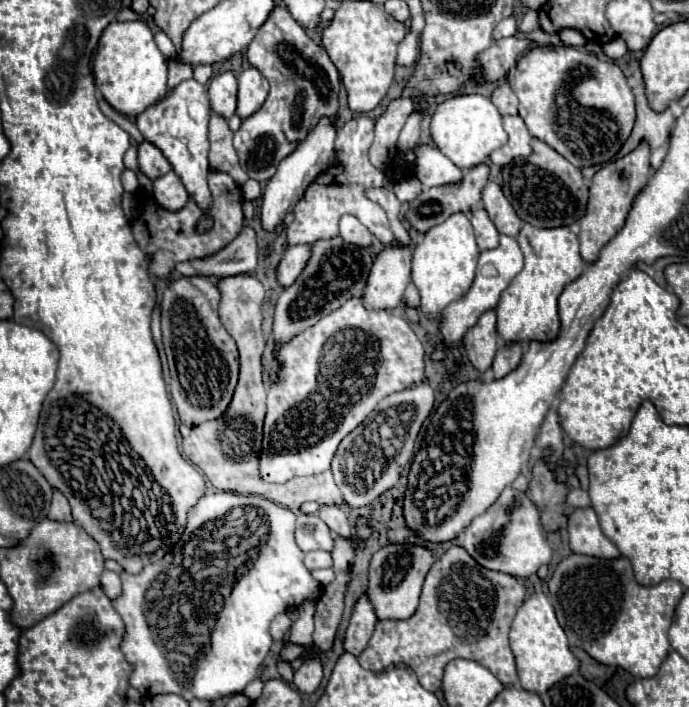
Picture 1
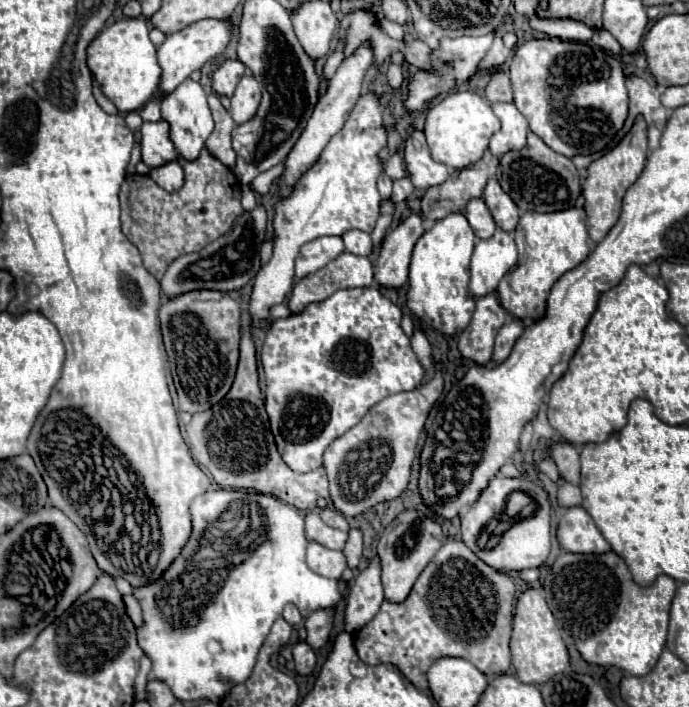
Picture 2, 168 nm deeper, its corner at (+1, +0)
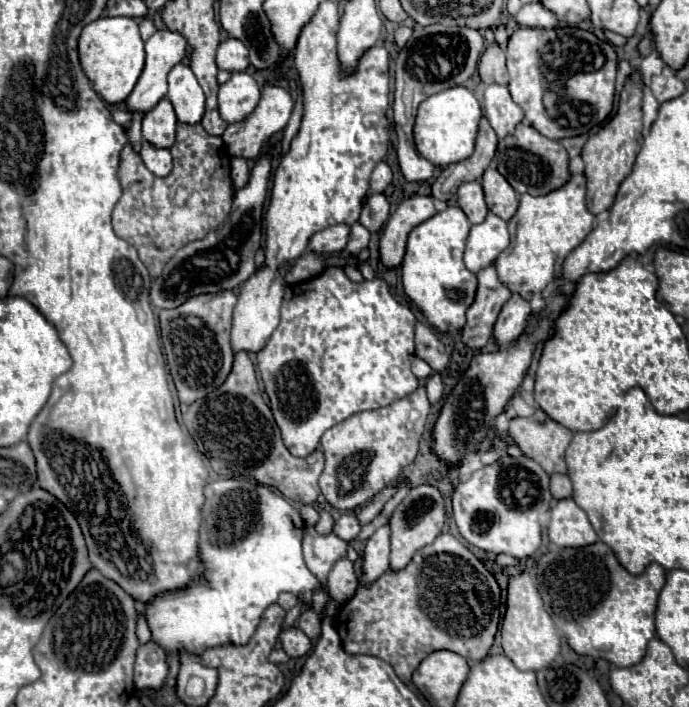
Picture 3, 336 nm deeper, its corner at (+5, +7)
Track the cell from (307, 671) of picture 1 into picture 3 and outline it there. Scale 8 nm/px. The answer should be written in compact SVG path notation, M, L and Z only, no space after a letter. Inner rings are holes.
M296 626L284 630L284 632L280 634L280 642L282 642L284 652L286 652L288 656L292 656L292 658L304 656L304 654L310 650L310 646L312 646L312 644L310 644L310 638L308 638L300 628L296 628Z

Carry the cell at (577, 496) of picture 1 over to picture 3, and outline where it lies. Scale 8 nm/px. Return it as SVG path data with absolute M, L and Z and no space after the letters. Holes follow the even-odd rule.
M552 474L550 476L550 492L556 500L562 498L570 498L572 496L572 482L568 476L564 474Z

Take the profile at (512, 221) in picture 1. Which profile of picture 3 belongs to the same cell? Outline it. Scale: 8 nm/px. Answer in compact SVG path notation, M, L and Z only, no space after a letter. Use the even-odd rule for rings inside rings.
M494 166L484 170L482 188L484 188L488 210L508 222L518 208L518 194L514 192L514 188L506 182L502 174L498 174Z

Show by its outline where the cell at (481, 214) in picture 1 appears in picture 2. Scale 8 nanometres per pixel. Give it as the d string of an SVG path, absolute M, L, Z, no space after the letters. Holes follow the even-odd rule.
M472 199L468 205L466 205L466 211L464 211L470 227L474 229L476 237L478 239L486 239L494 233L496 225L494 225L494 219L484 203L484 199Z

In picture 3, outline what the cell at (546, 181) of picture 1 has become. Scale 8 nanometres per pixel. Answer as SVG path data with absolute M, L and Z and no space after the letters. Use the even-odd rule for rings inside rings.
M524 122L516 126L516 132L512 136L502 138L498 142L496 156L498 156L496 158L498 172L510 182L510 186L518 194L534 194L534 196L550 194L550 192L562 188L570 178L568 154L562 148L562 144L542 136L540 132L536 132L532 126L528 126Z

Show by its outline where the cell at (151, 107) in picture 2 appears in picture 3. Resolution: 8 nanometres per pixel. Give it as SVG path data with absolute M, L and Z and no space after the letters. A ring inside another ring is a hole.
M136 112L130 126L128 126L128 138L130 138L130 146L134 152L142 150L142 132L140 132L140 122L142 122L142 112Z

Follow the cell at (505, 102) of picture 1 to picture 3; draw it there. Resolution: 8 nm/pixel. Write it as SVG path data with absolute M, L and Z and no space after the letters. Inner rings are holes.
M492 44L484 50L478 62L478 74L484 84L508 84L508 72L504 64L504 52L498 48L498 44Z

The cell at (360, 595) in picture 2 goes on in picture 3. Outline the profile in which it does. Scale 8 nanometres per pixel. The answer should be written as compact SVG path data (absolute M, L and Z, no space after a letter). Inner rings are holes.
M382 526L370 536L362 552L362 574L358 578L360 586L370 586L370 582L378 580L390 568L388 554L390 554L390 532L388 526Z

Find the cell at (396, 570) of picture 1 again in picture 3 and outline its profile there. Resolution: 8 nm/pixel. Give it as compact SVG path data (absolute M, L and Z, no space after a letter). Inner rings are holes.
M416 486L408 492L408 496L402 500L402 504L394 510L388 526L390 526L390 570L398 572L406 568L412 560L412 556L422 548L434 542L438 532L442 532L446 522L446 512L444 512L444 498L434 486Z

